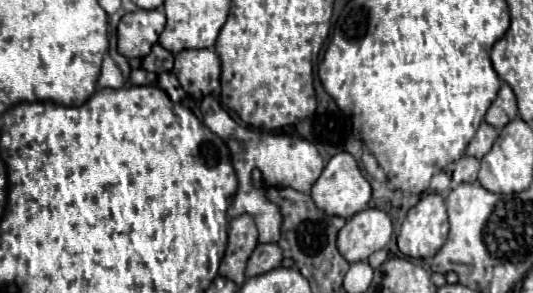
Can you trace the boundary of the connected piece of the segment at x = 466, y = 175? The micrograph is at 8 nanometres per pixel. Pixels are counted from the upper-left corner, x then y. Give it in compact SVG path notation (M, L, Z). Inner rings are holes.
M461 156L461 158L455 162L453 182L455 182L455 184L475 182L475 180L477 180L477 172L479 172L479 160L477 160L477 158L469 158L469 156Z

